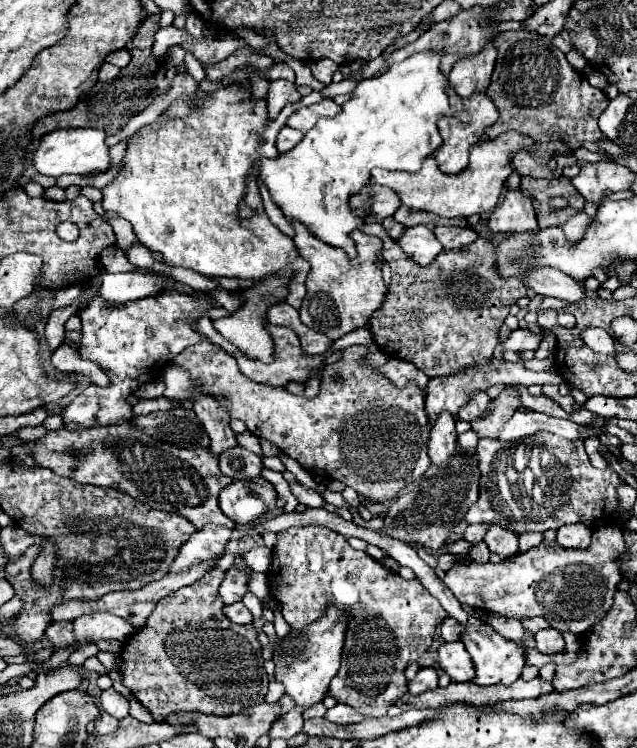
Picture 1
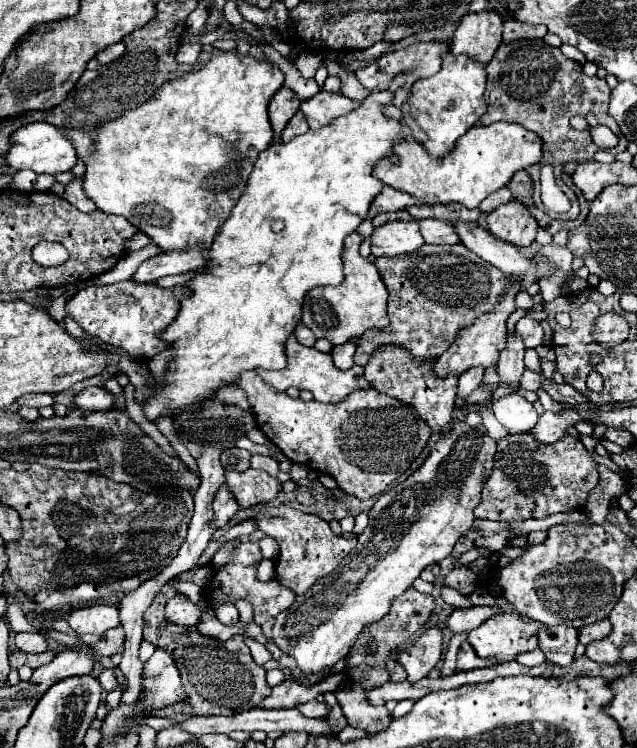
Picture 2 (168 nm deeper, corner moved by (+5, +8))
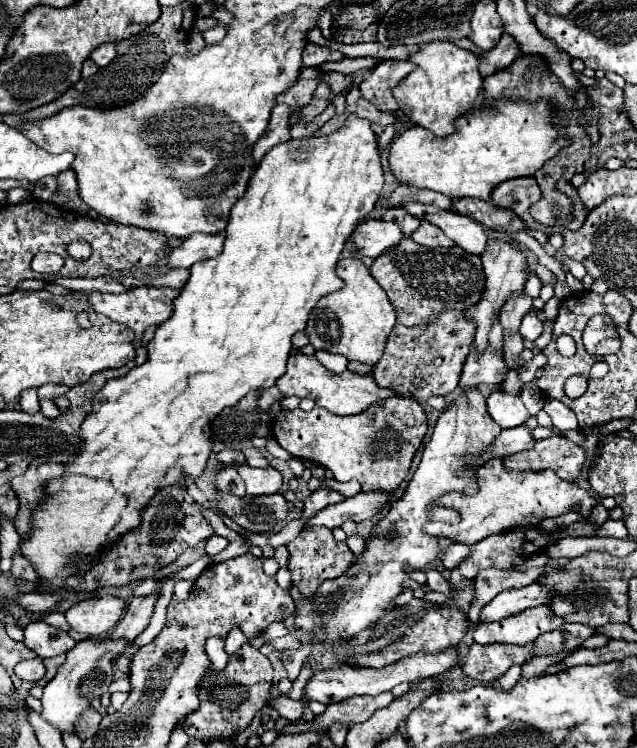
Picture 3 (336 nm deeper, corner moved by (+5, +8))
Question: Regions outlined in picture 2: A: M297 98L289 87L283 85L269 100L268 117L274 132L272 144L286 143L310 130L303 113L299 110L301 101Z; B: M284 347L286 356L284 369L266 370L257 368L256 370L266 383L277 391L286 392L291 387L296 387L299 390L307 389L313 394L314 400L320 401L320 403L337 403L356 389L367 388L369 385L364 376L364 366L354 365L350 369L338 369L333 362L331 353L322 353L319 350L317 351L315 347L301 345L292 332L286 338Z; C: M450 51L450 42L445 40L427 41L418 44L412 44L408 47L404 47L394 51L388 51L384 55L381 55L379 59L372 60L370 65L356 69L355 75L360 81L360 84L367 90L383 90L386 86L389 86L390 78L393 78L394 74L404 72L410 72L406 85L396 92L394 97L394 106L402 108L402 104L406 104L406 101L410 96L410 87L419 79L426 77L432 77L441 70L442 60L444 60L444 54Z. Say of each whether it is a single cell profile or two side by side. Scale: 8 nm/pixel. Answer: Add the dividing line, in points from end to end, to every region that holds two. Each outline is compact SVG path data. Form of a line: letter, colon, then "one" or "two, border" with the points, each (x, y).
A: two, border (298, 109), (282, 128), (279, 136), (280, 141)
B: one
C: one

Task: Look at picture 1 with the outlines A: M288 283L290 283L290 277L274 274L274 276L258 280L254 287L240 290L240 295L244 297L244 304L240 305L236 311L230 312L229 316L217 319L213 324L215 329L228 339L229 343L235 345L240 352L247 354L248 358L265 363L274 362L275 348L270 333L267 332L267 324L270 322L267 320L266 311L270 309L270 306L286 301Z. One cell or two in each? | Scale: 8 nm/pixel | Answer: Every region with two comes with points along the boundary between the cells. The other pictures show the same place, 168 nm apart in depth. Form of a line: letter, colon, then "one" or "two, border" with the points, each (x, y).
A: one

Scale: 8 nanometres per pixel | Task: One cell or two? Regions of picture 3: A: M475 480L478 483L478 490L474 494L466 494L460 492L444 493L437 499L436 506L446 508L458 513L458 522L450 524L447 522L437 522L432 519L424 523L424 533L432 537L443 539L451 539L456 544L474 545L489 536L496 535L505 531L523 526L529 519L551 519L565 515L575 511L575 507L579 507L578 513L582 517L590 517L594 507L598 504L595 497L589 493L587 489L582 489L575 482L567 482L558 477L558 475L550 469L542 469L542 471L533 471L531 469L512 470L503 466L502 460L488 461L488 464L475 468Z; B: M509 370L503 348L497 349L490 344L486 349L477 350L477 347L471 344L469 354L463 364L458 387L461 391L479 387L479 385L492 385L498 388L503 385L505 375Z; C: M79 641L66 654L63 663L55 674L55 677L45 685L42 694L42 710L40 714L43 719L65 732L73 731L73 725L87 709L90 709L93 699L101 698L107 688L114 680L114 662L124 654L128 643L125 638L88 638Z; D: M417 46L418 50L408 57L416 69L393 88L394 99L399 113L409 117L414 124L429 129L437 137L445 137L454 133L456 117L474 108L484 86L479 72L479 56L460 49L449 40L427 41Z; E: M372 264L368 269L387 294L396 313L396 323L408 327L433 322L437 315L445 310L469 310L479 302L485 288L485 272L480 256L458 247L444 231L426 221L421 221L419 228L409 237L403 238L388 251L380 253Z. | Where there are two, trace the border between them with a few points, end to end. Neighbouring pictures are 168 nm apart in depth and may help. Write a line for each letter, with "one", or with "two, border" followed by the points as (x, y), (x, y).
A: one
B: one
C: one
D: one
E: two, border (409, 238), (429, 247), (454, 244)

